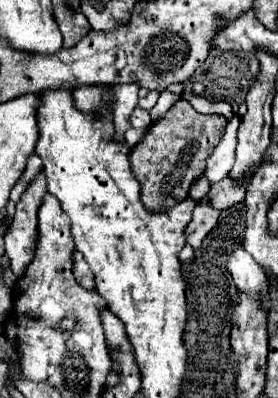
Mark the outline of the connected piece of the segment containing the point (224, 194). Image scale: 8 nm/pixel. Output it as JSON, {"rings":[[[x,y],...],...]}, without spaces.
{"rings":[[[225,177],[221,183],[215,183],[209,191],[209,197],[211,197],[211,205],[215,209],[229,209],[233,207],[235,203],[243,201],[243,189],[237,189],[235,183],[231,183],[229,177]]]}

